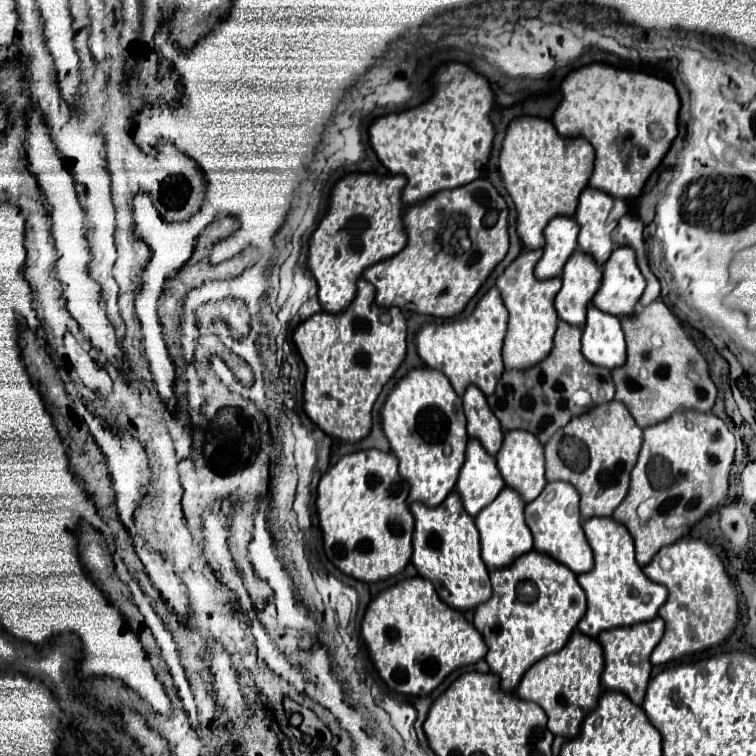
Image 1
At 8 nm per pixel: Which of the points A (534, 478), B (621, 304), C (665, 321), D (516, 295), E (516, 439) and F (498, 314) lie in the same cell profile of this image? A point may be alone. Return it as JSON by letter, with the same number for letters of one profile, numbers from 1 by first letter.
{"A":1,"B":2,"C":3,"D":4,"E":1,"F":5}

